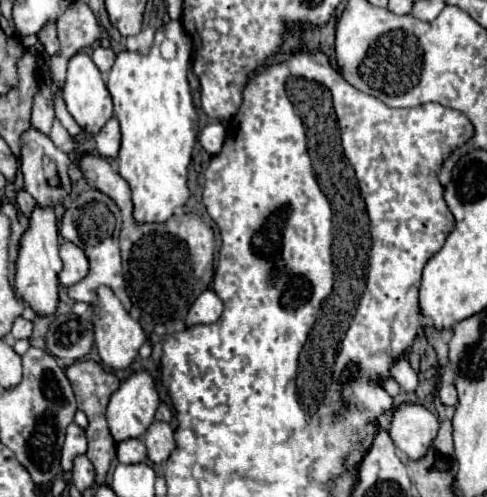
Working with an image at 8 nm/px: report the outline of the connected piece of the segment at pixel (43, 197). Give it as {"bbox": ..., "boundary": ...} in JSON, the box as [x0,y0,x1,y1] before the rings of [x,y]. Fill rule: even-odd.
{"bbox":[21,128,71,208],"boundary":[[[31,128],[29,132],[25,132],[23,134],[23,152],[21,152],[21,172],[23,172],[23,178],[25,178],[25,190],[33,196],[33,200],[39,204],[39,206],[43,206],[43,208],[47,208],[47,206],[51,206],[51,208],[55,208],[55,206],[63,206],[65,204],[65,200],[69,198],[69,194],[71,194],[71,180],[69,180],[69,166],[71,166],[71,158],[67,156],[67,154],[63,154],[45,134],[41,134],[41,132],[37,132],[35,128]],[[49,164],[55,164],[57,166],[57,178],[59,178],[59,184],[57,186],[49,186],[49,182],[47,182],[47,176],[45,176],[45,170],[47,170],[47,166]]]}

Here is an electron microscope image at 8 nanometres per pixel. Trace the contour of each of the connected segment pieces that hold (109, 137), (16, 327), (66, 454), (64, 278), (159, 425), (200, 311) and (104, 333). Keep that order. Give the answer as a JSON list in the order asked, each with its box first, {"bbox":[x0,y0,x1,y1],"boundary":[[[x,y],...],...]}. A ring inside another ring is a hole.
[{"bbox":[95,118,121,158],"boundary":[[[111,118],[101,132],[95,136],[97,142],[97,152],[103,158],[117,158],[119,148],[121,148],[121,132],[119,132],[119,122],[117,118]]]},{"bbox":[11,318,33,340],"boundary":[[[17,318],[15,320],[15,324],[13,324],[13,330],[11,330],[11,336],[15,338],[15,340],[19,340],[19,338],[31,338],[31,332],[33,332],[33,324],[29,322],[29,320],[25,320],[25,318]]]},{"bbox":[61,424,87,472],"boundary":[[[69,424],[67,428],[67,438],[63,444],[63,456],[61,456],[61,468],[69,472],[73,468],[73,460],[81,454],[87,452],[87,438],[85,430],[79,428],[77,424]]]},{"bbox":[59,242,89,288],"boundary":[[[65,242],[61,246],[61,258],[63,258],[63,270],[59,274],[59,282],[63,286],[69,288],[87,276],[89,262],[79,246],[75,246],[73,242]]]},{"bbox":[145,422,175,464],"boundary":[[[153,422],[145,432],[145,446],[147,446],[147,458],[153,464],[165,462],[169,454],[175,450],[173,428],[167,422]]]},{"bbox":[185,290,223,326],"boundary":[[[205,290],[191,306],[185,324],[187,326],[195,326],[195,324],[211,324],[217,322],[219,316],[223,312],[223,302],[219,300],[219,296],[213,290]]]},{"bbox":[93,286,147,370],"boundary":[[[101,286],[99,288],[99,298],[97,302],[93,304],[95,312],[93,312],[93,324],[95,324],[95,346],[99,350],[99,356],[101,356],[101,362],[105,366],[109,366],[111,370],[125,370],[133,364],[133,360],[137,358],[139,354],[139,348],[145,344],[147,336],[141,328],[139,322],[135,322],[129,312],[123,308],[123,304],[117,300],[117,296],[107,288],[107,286]]]}]

